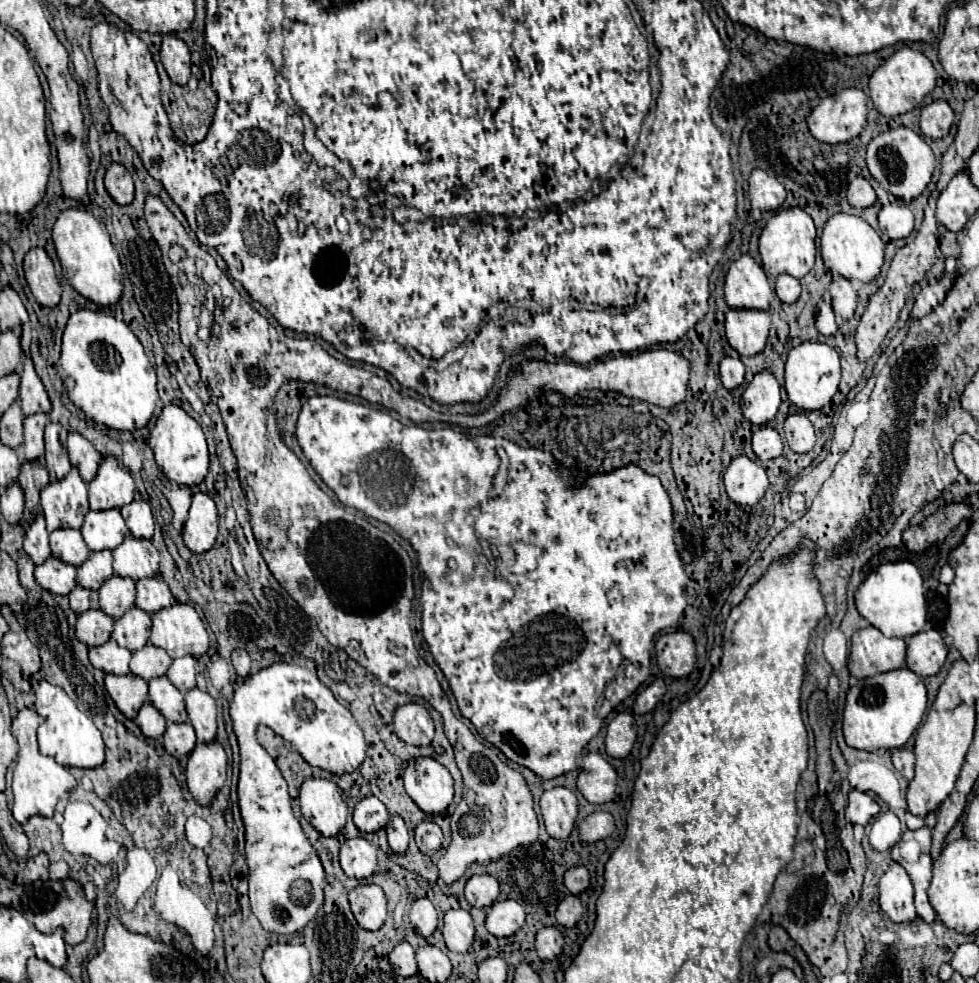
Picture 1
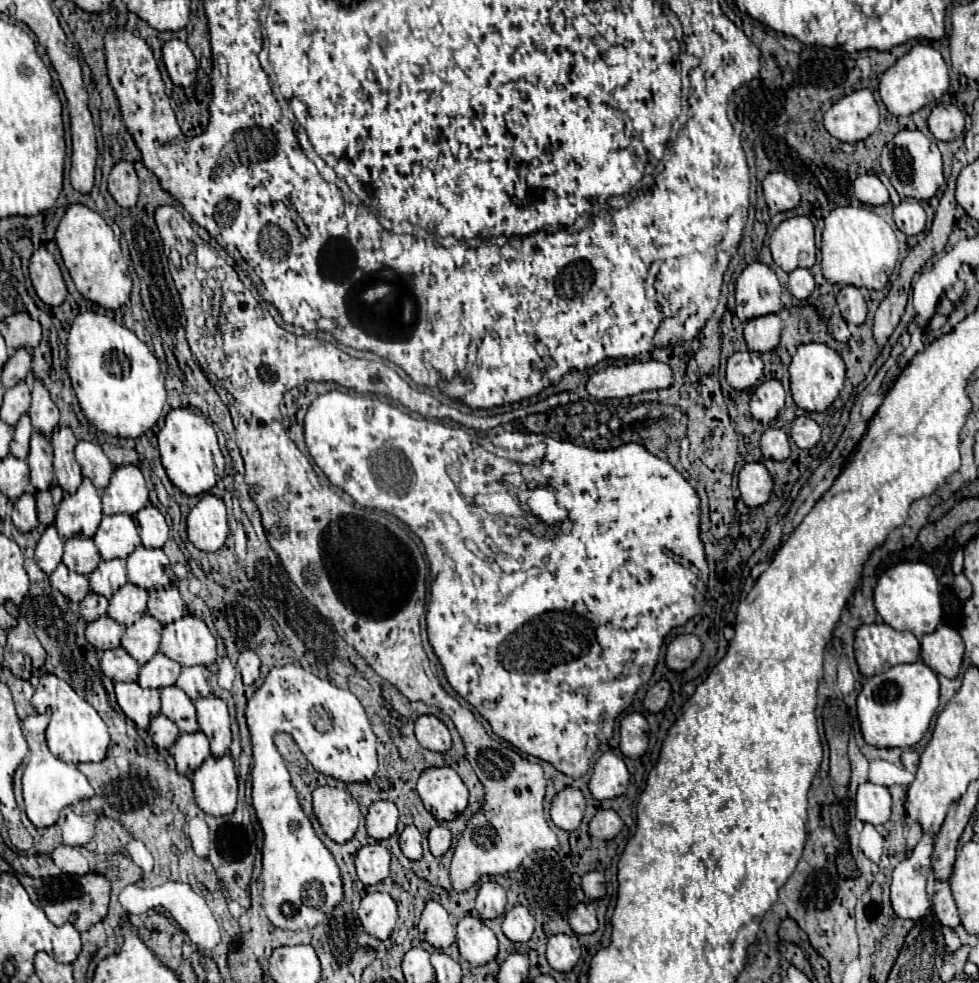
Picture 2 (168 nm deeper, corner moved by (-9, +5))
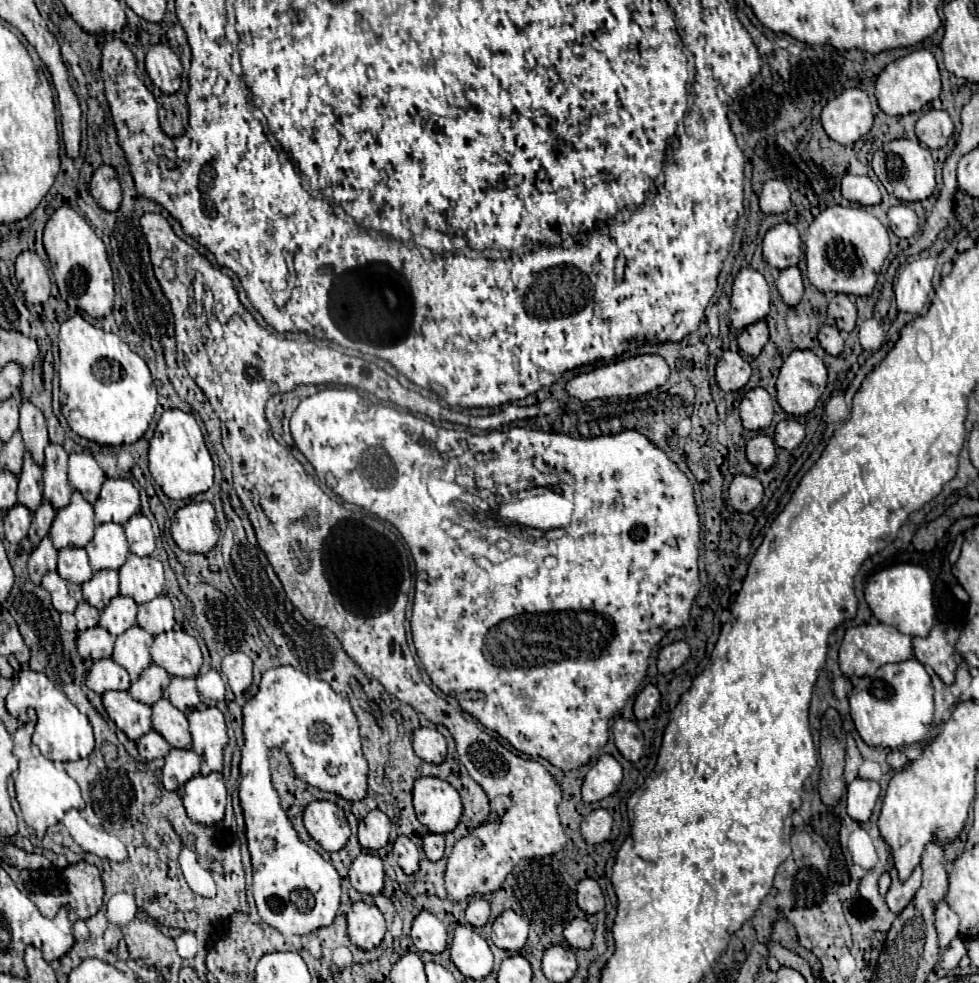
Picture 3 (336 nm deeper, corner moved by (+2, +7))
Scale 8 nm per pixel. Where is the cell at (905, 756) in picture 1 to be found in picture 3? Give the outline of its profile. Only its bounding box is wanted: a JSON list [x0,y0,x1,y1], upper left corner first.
[886,749,908,769]

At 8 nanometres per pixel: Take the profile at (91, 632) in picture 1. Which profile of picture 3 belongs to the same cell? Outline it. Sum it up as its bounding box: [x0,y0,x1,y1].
[78,627,114,661]

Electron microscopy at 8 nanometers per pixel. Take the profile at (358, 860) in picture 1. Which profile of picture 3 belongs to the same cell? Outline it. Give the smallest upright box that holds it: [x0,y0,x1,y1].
[350,855,384,895]

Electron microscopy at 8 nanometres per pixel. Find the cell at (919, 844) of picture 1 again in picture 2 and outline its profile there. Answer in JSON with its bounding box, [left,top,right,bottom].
[927,873,959,927]

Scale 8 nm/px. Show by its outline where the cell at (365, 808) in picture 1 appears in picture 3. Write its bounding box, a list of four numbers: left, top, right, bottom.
[358,809,392,849]

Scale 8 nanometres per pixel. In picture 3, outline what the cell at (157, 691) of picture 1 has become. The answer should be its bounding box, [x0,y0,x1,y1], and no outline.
[152,697,192,749]

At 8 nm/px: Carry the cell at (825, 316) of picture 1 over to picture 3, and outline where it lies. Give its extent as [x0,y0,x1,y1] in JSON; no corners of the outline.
[818,325,844,355]

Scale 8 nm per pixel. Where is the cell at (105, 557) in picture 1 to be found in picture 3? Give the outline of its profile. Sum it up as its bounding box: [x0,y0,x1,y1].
[82,571,118,609]

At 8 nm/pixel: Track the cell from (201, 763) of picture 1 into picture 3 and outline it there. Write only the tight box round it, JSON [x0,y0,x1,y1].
[182,773,226,825]

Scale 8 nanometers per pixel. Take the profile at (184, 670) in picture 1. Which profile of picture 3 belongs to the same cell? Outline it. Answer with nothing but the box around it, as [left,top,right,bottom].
[168,677,202,713]

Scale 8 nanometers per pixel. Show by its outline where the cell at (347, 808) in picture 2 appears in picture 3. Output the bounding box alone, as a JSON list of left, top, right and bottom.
[304,801,350,851]

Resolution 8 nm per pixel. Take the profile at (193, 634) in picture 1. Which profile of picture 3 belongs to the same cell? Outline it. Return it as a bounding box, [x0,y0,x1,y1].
[150,625,202,677]

